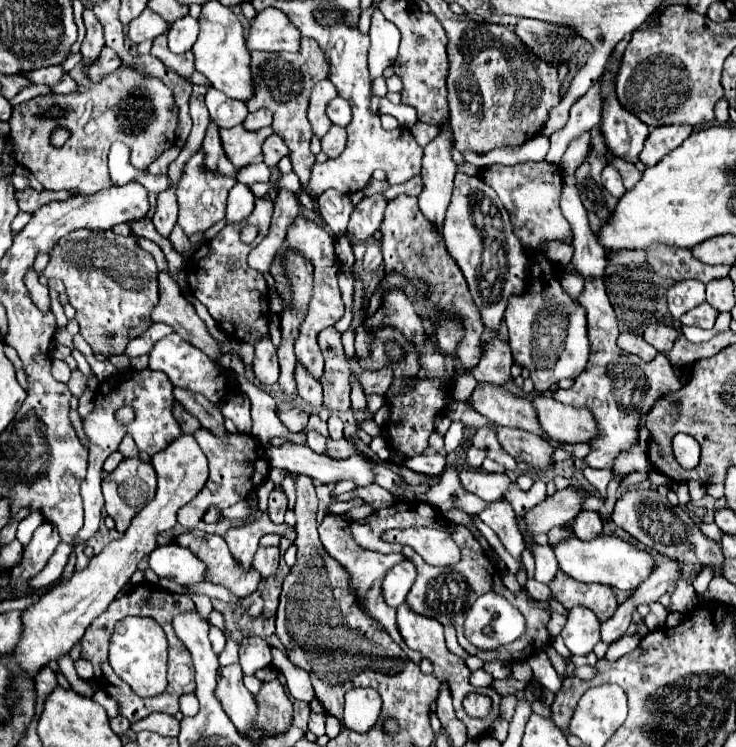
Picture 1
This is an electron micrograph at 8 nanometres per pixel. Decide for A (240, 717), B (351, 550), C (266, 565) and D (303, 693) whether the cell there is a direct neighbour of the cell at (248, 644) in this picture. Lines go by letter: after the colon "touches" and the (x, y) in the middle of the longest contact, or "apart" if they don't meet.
A: touches (241, 668)
B: apart
C: apart
D: touches (270, 655)

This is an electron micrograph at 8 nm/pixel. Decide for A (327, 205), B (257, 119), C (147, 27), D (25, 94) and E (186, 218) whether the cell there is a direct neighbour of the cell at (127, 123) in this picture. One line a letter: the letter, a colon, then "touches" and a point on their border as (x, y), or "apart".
A: apart
B: apart
C: apart
D: touches (26, 101)
E: apart

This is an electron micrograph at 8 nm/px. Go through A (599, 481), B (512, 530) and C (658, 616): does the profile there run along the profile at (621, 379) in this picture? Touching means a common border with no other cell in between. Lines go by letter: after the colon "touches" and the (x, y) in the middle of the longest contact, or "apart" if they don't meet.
A: touches (599, 468)
B: apart
C: apart

